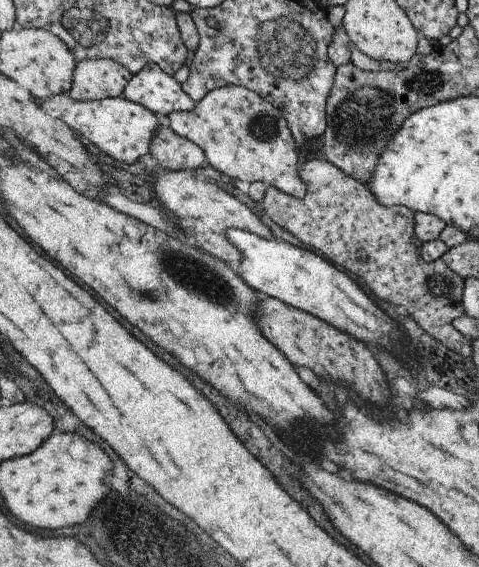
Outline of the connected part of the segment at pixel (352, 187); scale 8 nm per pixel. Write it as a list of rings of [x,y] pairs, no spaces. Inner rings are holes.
[[[325,157],[309,159],[299,166],[299,171],[302,180],[306,183],[305,197],[290,196],[273,186],[266,188],[262,199],[263,207],[266,214],[277,225],[295,235],[301,243],[313,249],[319,249],[327,261],[363,279],[367,285],[371,286],[369,291],[373,291],[379,299],[389,303],[395,303],[397,273],[411,273],[415,269],[415,271],[421,271],[421,283],[427,283],[429,273],[423,267],[425,263],[419,259],[419,247],[423,243],[414,232],[414,211],[400,205],[382,206],[367,185],[343,173]]]

